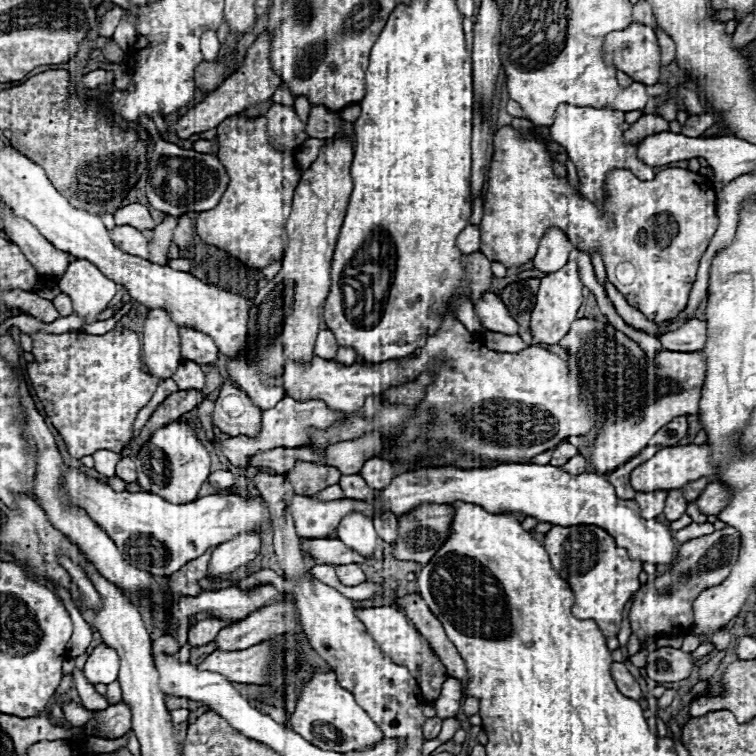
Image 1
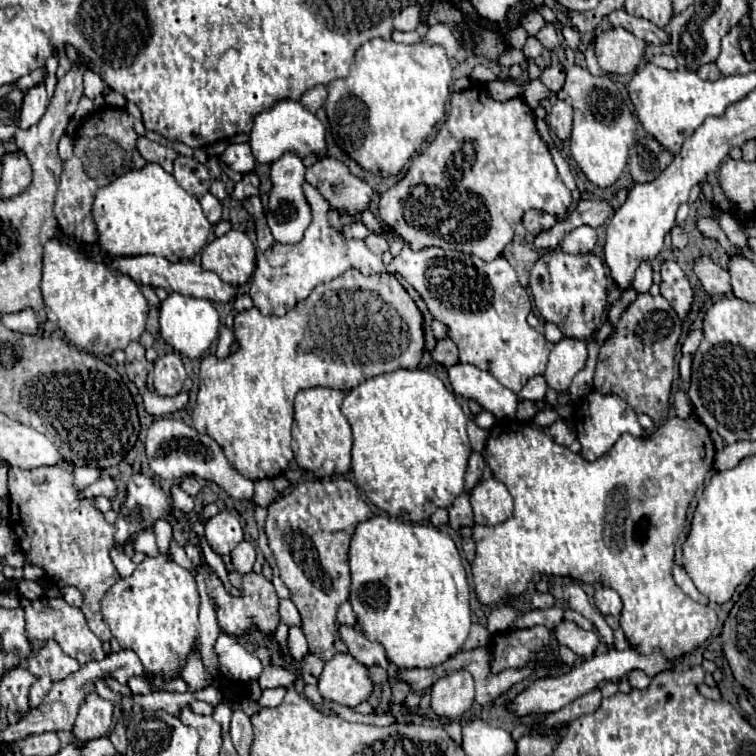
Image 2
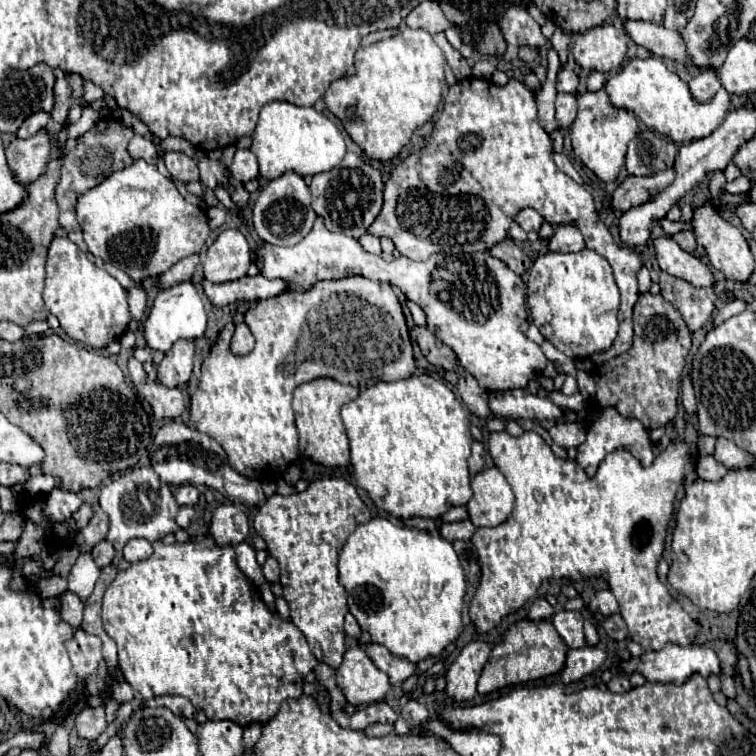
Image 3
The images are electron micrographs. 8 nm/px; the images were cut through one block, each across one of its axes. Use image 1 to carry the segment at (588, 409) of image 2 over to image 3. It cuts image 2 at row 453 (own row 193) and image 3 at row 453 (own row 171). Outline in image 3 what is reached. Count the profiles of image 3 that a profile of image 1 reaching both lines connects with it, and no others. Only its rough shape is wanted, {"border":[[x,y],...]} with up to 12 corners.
{"border":[[602,408],[578,446],[576,462],[594,476],[620,448],[644,466],[654,452],[646,428],[616,408]]}

